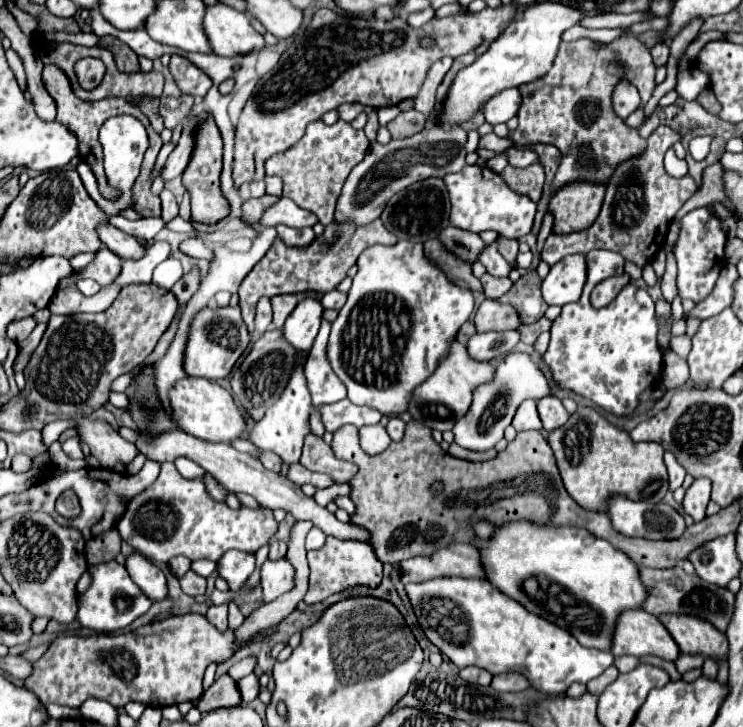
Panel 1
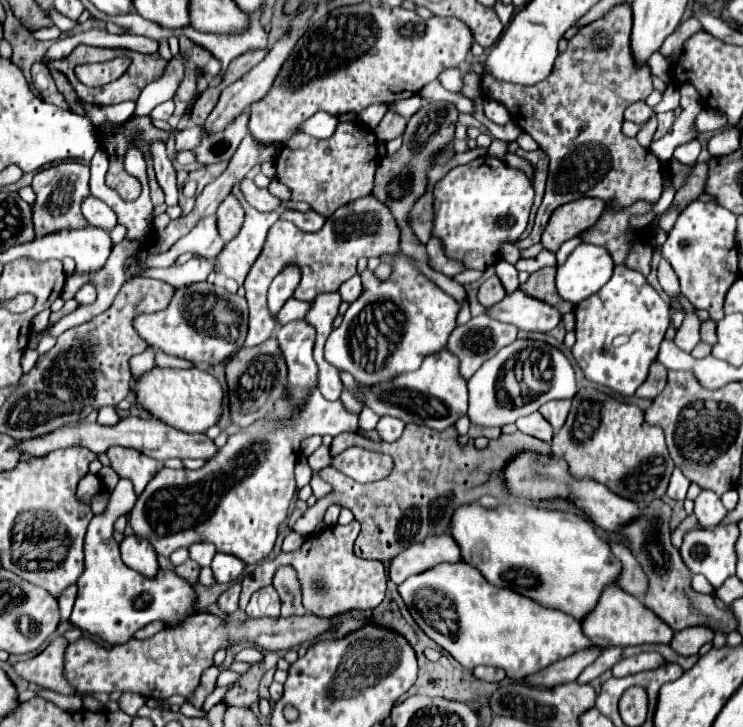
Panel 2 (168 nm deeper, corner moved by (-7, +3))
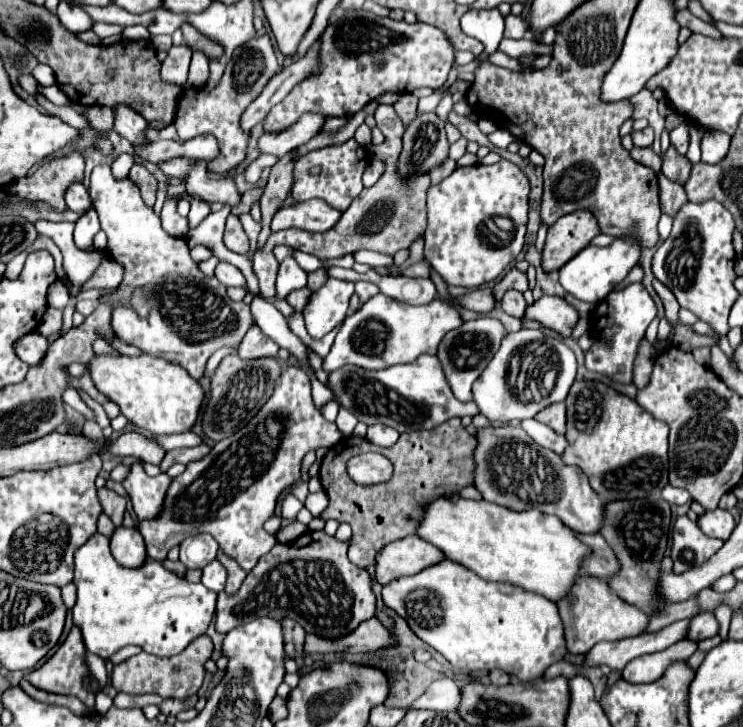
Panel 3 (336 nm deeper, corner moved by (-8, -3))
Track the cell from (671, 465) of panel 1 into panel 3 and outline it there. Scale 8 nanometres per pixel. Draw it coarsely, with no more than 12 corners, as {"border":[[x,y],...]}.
{"border":[[666,485],[662,499],[670,505],[684,505],[692,497],[686,489]]}

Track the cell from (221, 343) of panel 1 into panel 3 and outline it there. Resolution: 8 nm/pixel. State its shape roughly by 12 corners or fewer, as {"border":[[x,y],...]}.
{"border":[[130,177],[88,191],[124,281],[124,343],[200,379],[250,305],[200,275]]}

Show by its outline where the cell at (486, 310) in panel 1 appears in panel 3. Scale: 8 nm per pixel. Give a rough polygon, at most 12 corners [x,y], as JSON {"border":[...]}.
{"border":[[542,295],[522,321],[570,337],[578,313],[562,297]]}

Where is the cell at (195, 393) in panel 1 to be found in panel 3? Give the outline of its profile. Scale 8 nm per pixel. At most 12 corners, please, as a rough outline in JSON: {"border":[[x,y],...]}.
{"border":[[96,355],[120,413],[152,435],[186,433],[206,399],[160,357]]}

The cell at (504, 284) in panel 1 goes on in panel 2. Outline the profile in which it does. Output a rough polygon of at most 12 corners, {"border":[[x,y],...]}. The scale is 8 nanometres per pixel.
{"border":[[499,277],[479,285],[477,301],[491,307],[505,297]]}

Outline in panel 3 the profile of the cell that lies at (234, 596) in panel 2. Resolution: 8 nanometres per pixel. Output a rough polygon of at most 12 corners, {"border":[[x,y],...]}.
{"border":[[224,557],[218,559],[228,569],[226,595],[234,595],[240,589],[246,573],[236,561]]}

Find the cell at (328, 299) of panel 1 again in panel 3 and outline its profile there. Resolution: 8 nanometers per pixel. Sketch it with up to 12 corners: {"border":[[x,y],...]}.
{"border":[[366,281],[356,283],[356,295],[360,301],[368,301],[378,287]]}

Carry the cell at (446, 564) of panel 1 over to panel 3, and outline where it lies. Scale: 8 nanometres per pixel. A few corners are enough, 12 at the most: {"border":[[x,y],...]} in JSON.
{"border":[[422,537],[386,545],[376,557],[376,581],[388,585],[444,561]]}

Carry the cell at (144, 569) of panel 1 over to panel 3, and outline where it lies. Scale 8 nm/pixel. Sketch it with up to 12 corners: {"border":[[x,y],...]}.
{"border":[[118,527],[110,537],[114,559],[138,569],[146,545],[138,529]]}

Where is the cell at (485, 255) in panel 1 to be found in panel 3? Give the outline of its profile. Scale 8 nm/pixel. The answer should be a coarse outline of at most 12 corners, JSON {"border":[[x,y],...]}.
{"border":[[508,289],[500,307],[522,319],[526,301],[520,291]]}

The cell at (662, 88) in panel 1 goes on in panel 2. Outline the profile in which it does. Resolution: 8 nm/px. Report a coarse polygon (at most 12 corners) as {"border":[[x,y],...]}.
{"border":[[657,119],[641,125],[637,141],[641,147],[649,147],[657,127]]}

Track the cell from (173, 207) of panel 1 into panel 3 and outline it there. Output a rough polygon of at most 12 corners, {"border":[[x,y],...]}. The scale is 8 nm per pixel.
{"border":[[116,105],[114,131],[136,147],[148,145],[148,121]]}

